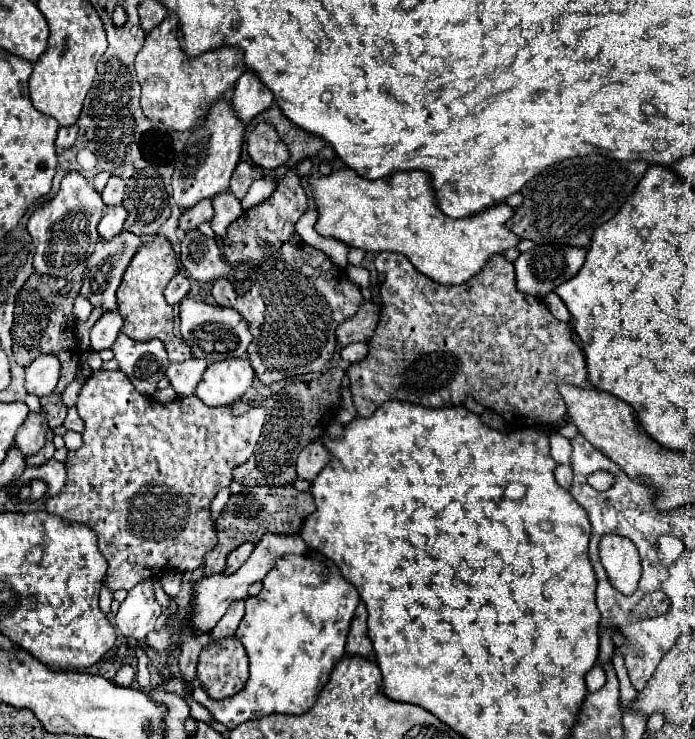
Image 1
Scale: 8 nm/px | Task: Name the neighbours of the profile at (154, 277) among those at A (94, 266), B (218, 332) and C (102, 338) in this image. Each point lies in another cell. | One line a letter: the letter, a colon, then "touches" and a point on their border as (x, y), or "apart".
A: touches (125, 271)
B: touches (188, 346)
C: touches (123, 319)

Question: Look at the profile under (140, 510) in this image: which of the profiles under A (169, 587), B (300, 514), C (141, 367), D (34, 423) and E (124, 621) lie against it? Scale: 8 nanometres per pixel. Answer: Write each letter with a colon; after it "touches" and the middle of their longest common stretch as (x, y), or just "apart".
A: touches (172, 569)
B: touches (213, 544)
C: touches (132, 384)
D: apart
E: touches (140, 581)

